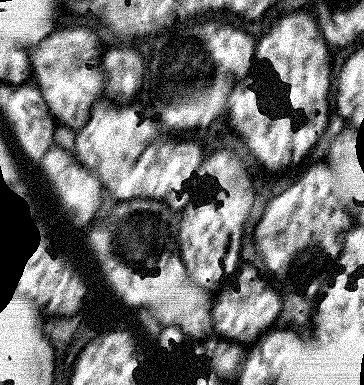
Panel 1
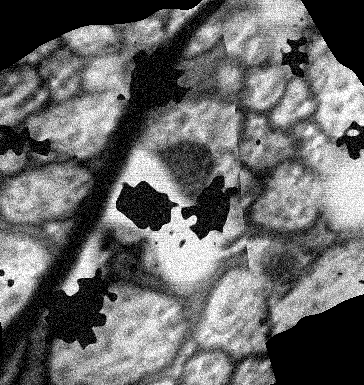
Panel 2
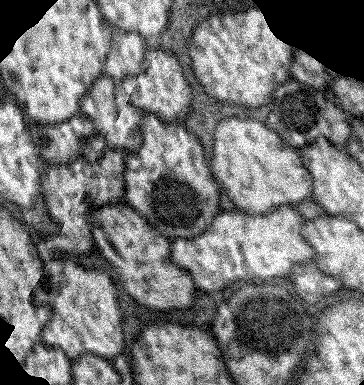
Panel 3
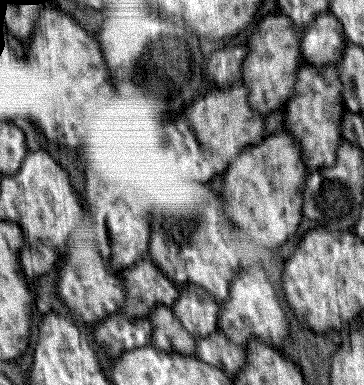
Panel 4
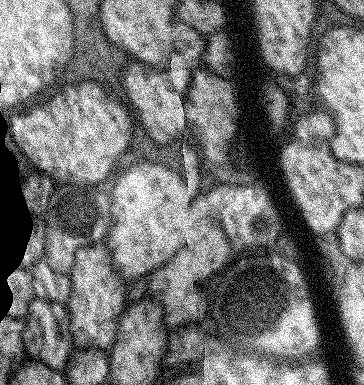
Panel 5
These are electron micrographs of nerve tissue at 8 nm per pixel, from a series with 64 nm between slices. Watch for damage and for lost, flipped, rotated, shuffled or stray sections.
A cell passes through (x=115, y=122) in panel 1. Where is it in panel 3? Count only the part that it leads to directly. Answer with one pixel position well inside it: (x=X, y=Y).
(x=234, y=245)

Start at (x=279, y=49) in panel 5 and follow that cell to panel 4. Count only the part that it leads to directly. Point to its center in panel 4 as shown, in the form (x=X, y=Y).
(x=66, y=378)

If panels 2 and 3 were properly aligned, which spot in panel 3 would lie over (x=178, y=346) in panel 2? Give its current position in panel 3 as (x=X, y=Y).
(x=131, y=364)

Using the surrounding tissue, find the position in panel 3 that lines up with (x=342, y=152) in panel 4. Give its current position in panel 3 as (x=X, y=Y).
(x=337, y=141)

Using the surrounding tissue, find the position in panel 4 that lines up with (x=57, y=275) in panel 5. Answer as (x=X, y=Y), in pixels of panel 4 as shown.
(x=353, y=139)

